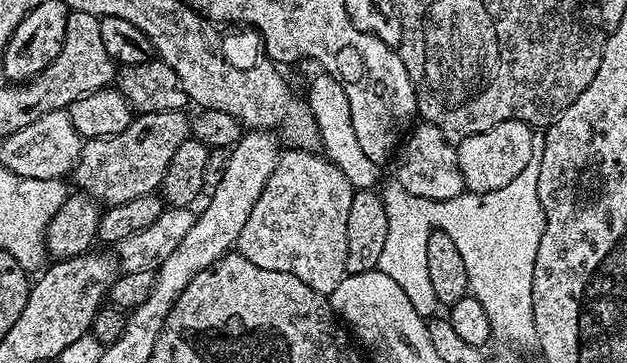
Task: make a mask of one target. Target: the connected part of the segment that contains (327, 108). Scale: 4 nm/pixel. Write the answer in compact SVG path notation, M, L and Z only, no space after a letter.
M323 72L317 74L317 78L308 86L306 101L308 107L314 112L320 133L320 142L325 148L329 161L335 163L342 172L342 176L346 176L346 180L350 180L353 191L371 190L379 187L382 182L382 177L380 178L381 163L370 160L370 156L366 156L366 152L362 152L361 146L358 145L358 136L354 136L353 99L333 74Z

